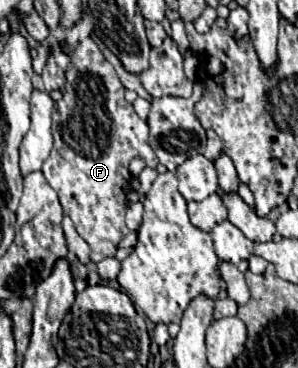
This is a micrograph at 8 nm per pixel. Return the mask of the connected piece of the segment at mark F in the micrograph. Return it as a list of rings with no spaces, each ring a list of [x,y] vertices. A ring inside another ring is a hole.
[[[91,38],[79,40],[79,44],[71,50],[71,64],[65,72],[63,98],[59,106],[53,110],[53,150],[51,156],[43,164],[43,174],[49,186],[59,194],[61,206],[65,214],[73,220],[79,236],[91,246],[91,260],[99,262],[103,258],[115,256],[119,242],[129,234],[125,226],[125,210],[127,210],[127,194],[131,190],[129,180],[129,162],[133,158],[145,160],[147,166],[155,168],[159,160],[149,146],[149,126],[143,118],[139,118],[133,106],[125,100],[125,86],[115,74],[115,68],[105,60],[99,46]]]

